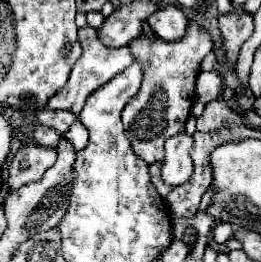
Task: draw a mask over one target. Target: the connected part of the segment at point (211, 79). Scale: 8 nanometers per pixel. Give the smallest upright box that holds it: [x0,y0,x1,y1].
[196,71,222,105]

